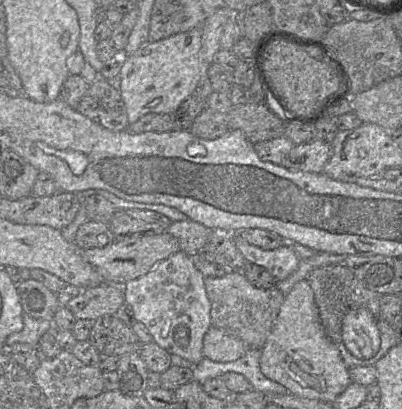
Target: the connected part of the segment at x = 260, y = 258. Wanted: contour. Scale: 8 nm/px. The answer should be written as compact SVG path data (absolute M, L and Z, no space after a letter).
M238 234L233 235L233 240L247 264L264 267L276 281L289 277L297 269L301 260L292 245L288 243L273 250L264 250L248 243Z

